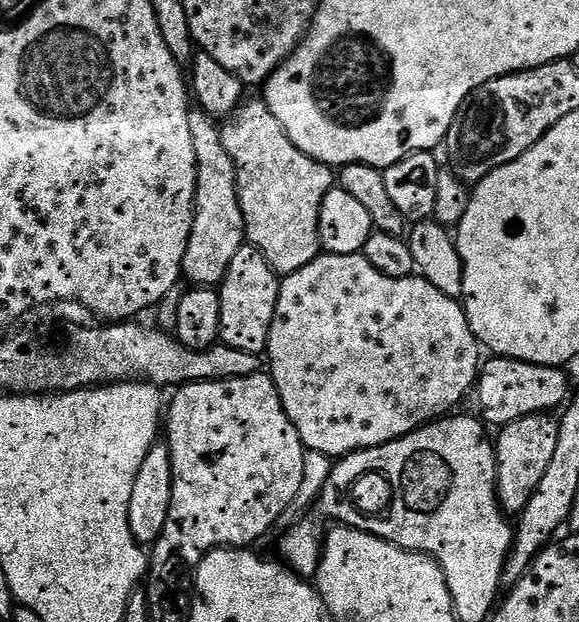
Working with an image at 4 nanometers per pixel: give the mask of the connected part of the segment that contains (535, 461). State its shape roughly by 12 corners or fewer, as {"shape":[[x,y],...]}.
{"shape":[[553,414],[496,433],[497,500],[520,514],[559,443]]}

